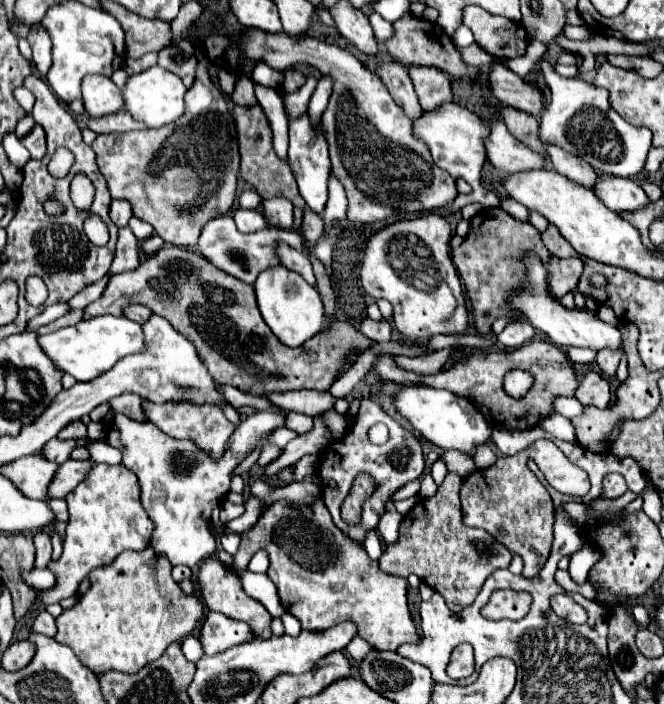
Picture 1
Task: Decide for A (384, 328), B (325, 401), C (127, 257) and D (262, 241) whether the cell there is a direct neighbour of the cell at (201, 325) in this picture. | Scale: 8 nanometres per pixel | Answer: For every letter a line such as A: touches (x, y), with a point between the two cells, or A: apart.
A: touches (365, 335)
B: touches (297, 389)
C: touches (128, 270)
D: touches (221, 269)

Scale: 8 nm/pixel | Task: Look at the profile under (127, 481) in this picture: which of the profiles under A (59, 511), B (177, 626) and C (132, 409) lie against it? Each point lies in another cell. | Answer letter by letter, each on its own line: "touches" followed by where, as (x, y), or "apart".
A: touches (68, 509)
B: touches (116, 556)
C: apart

